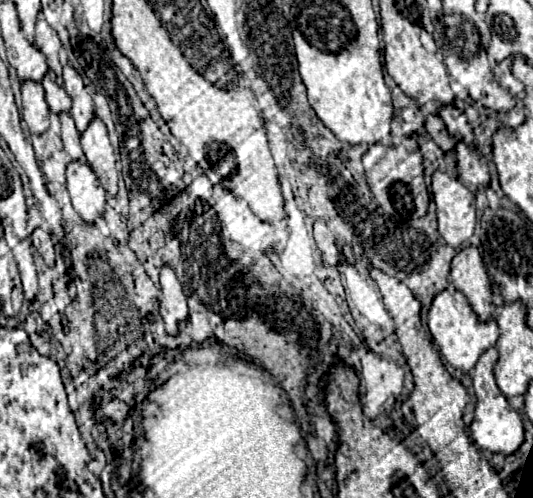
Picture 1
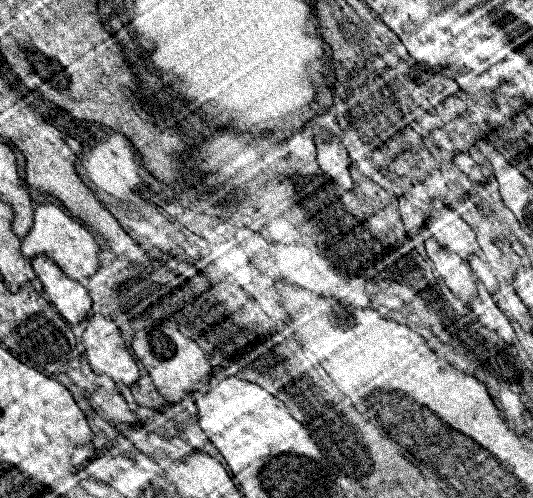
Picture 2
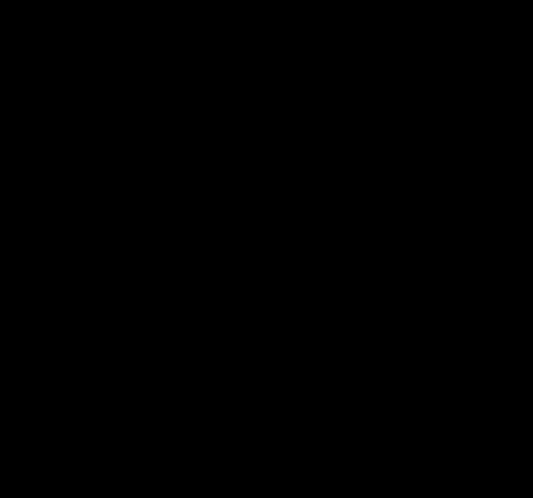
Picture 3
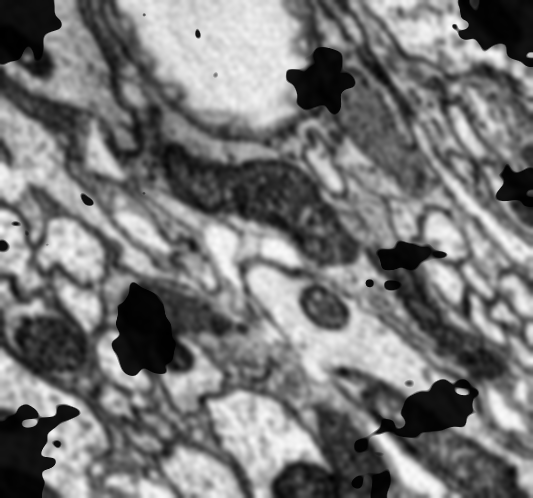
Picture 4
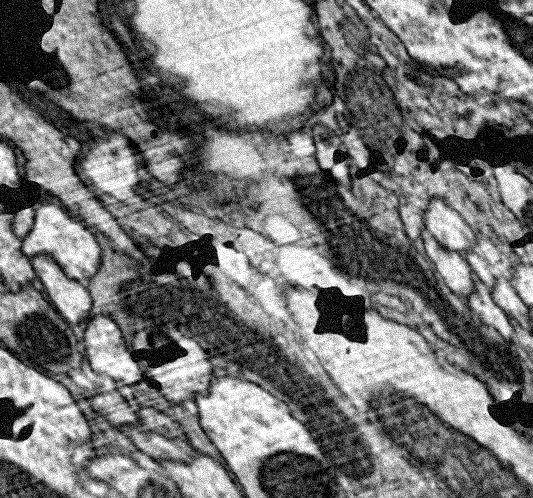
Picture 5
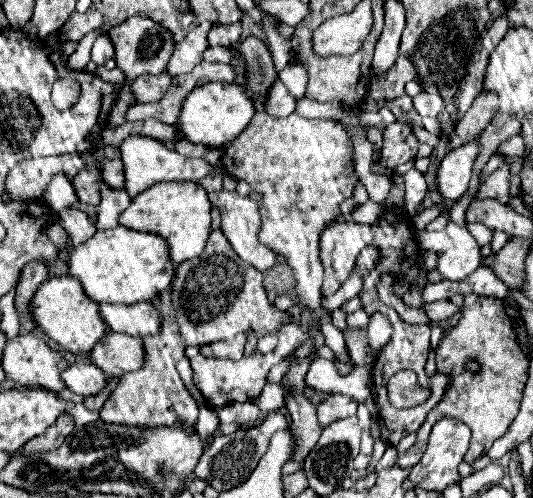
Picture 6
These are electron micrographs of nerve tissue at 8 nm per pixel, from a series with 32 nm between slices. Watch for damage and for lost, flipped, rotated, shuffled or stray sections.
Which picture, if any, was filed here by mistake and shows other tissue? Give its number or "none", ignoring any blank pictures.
6

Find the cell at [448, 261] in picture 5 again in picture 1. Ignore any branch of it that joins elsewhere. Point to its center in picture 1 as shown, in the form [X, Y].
[99, 151]

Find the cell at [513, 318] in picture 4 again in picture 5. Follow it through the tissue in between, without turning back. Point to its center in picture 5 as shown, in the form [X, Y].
[503, 295]

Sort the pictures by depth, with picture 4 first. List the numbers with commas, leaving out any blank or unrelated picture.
4, 1, 2, 5

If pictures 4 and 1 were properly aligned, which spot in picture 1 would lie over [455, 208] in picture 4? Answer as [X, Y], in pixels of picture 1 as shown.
[64, 206]

